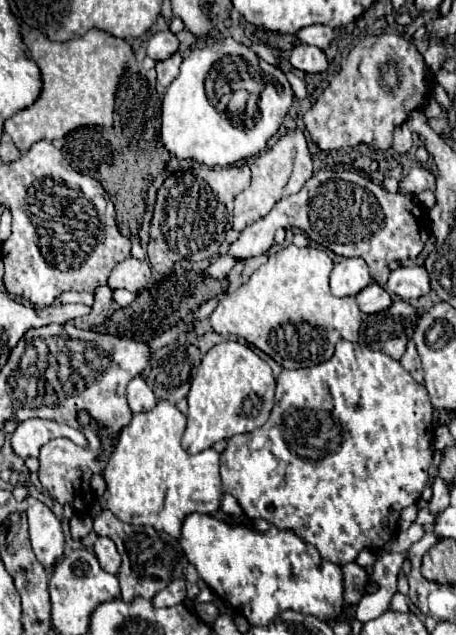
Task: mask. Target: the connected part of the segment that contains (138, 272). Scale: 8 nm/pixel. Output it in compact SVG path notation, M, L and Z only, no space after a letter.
M128 257L112 269L112 273L108 277L108 285L112 289L128 289L132 293L138 293L138 291L146 289L150 279L152 279L150 265L146 261Z

